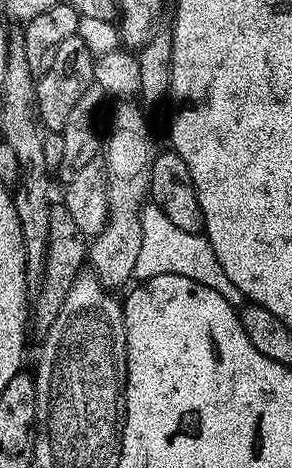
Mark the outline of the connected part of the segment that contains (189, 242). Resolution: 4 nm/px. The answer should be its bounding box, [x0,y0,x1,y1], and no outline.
[132,202,245,306]

